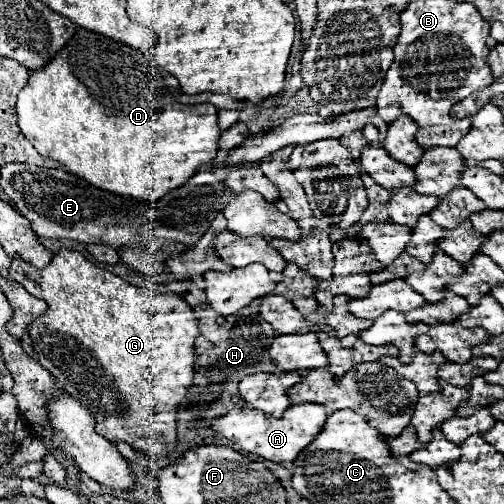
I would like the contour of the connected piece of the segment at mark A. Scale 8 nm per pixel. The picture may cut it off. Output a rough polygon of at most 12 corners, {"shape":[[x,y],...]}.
{"shape":[[293,405],[281,419],[237,409],[213,431],[245,453],[295,461],[321,433],[327,409]]}

